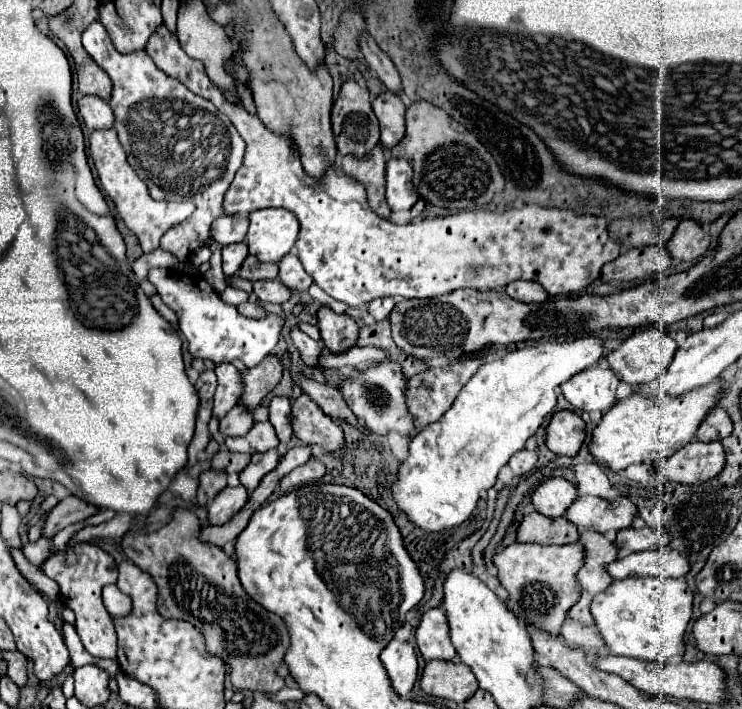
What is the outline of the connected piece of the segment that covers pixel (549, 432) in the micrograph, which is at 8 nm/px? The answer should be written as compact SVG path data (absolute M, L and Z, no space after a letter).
M558 411L552 415L550 425L546 427L546 445L556 455L574 457L584 439L586 439L586 423L572 411Z

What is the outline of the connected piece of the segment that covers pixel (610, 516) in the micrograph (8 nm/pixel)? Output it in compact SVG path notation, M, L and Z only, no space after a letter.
M580 495L572 507L566 511L566 519L574 523L580 531L596 531L606 533L610 529L622 531L632 527L632 519L636 517L636 505L628 497L620 497L618 501L608 501L602 497Z

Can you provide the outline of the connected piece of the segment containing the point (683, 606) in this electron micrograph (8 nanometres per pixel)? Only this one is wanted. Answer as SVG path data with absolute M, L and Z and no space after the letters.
M630 577L614 581L606 591L598 593L590 611L612 655L666 661L670 657L682 657L686 651L684 633L688 621L692 619L692 601L694 595L684 577Z

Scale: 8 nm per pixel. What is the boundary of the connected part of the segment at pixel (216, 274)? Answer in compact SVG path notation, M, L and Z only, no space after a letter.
M212 238L209 240L208 248L212 252L210 269L204 274L205 280L217 291L223 291L227 284L222 271L221 247Z

